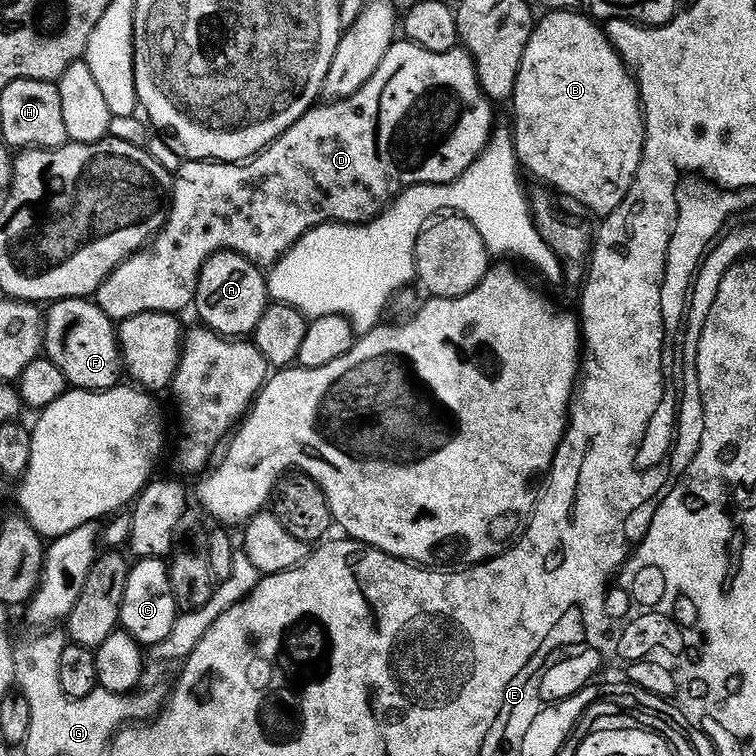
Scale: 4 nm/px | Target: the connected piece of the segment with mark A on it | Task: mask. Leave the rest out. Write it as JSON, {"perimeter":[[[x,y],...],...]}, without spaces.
{"perimeter":[[[215,252],[202,266],[196,283],[194,309],[205,328],[229,338],[247,337],[256,329],[262,310],[270,303],[265,273],[241,252]]]}

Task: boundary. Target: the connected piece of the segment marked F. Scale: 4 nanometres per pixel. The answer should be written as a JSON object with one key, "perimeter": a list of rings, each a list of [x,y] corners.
{"perimeter":[[[67,296],[65,300],[54,300],[47,305],[43,313],[44,318],[44,343],[43,355],[62,370],[69,385],[73,388],[86,388],[89,390],[103,390],[114,388],[122,380],[122,361],[120,359],[120,341],[118,328],[114,321],[96,305],[95,299],[82,296]]]}

